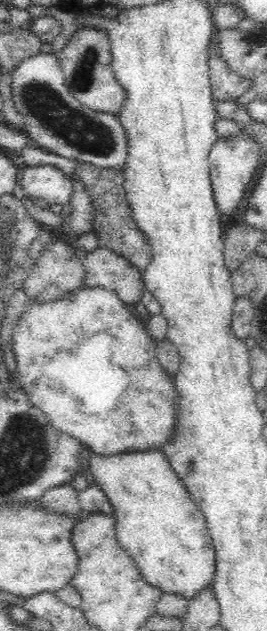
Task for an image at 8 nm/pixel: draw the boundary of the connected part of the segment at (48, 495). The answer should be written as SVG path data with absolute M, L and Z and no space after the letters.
M70 483L48 490L35 503L49 512L67 514L69 518L78 518L81 514L78 490Z

